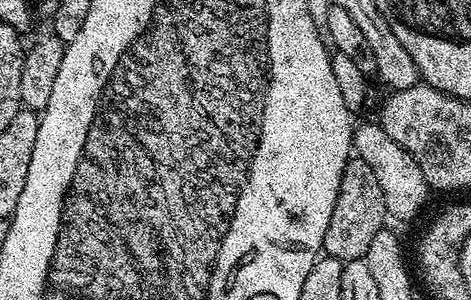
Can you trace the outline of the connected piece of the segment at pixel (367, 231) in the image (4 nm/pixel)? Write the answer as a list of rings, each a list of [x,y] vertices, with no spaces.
[[[353,156],[346,164],[340,176],[338,199],[334,203],[334,211],[330,215],[330,223],[326,227],[323,252],[339,261],[359,261],[367,258],[370,242],[374,235],[385,228],[386,214],[382,187],[378,187],[378,178],[374,170],[362,158]]]

